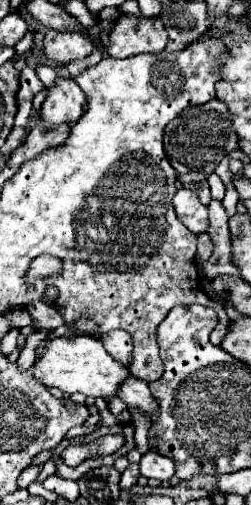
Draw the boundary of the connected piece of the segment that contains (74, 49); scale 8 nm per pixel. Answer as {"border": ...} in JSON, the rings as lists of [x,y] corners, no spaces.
{"border":[[[48,30],[44,36],[44,52],[50,60],[66,64],[76,58],[86,58],[92,52],[92,42],[84,36],[80,30],[64,30],[64,32],[54,32]]]}

